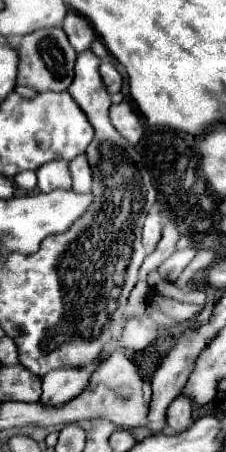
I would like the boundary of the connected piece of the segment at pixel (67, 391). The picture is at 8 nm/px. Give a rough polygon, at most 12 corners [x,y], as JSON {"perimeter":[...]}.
{"perimeter":[[108,355],[84,369],[66,367],[44,375],[40,403],[72,401]]}

